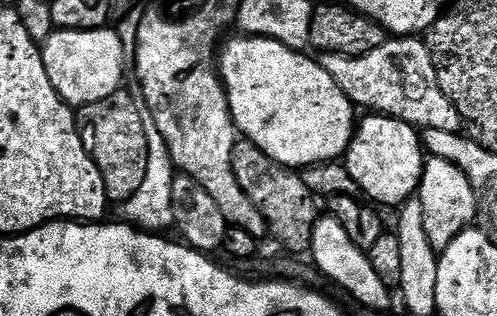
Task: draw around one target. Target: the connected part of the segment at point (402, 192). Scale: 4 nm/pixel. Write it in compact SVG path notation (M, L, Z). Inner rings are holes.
M380 114L366 115L366 120L356 125L353 141L349 143L349 151L343 157L345 169L355 178L360 195L374 205L386 204L394 210L410 203L409 199L418 195L421 179L425 173L426 153L423 151L423 136L418 129L412 128L407 122L397 120L393 116Z

